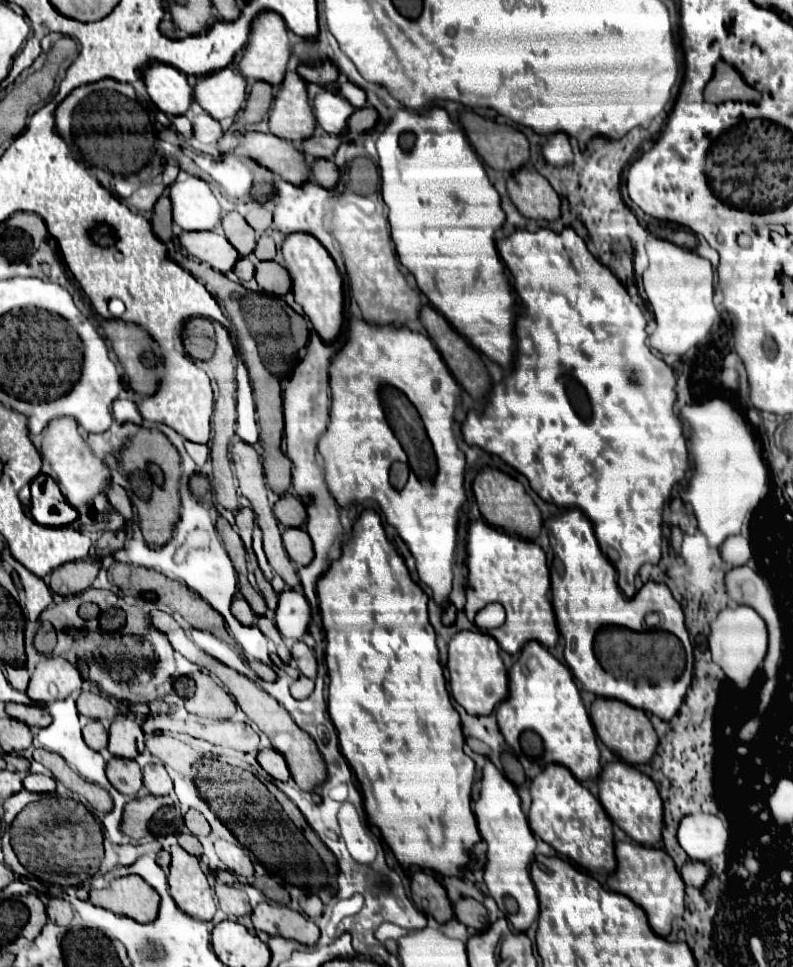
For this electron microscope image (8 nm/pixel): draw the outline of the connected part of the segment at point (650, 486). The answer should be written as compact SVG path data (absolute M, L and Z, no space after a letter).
M518 228L508 238L498 240L496 246L498 246L498 252L500 252L506 268L512 274L514 290L516 290L518 300L520 300L520 314L516 316L516 330L514 330L518 358L514 362L510 378L506 378L502 384L492 386L488 400L484 404L484 410L482 412L468 410L466 420L462 422L462 436L468 444L476 444L490 454L500 456L512 468L522 472L528 478L530 486L546 502L552 502L552 504L564 506L564 508L580 508L592 520L594 532L596 532L596 538L600 542L602 552L610 558L610 562L618 570L620 590L624 594L628 594L628 598L632 598L634 592L636 592L634 578L636 578L638 568L646 562L658 564L658 560L660 560L662 508L664 508L664 502L670 498L672 486L678 484L680 480L684 480L684 474L688 470L688 450L686 450L686 438L684 438L684 432L682 432L682 422L672 412L672 406L674 406L674 400L676 400L674 374L666 366L666 362L658 356L658 352L652 352L652 348L646 346L646 338L648 338L646 318L638 310L638 306L630 300L622 282L610 272L610 268L600 264L588 252L584 240L572 228L570 228L568 238L564 238L564 234L556 234L550 228L540 228L536 232L528 232L528 230Z

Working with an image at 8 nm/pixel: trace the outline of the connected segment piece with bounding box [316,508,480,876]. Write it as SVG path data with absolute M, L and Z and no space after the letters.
M368 508L360 514L360 518L354 522L354 528L350 530L350 538L342 546L342 554L338 560L330 564L330 568L320 576L318 584L318 598L320 598L320 612L322 612L322 626L326 628L326 664L328 664L328 712L330 718L338 730L338 740L340 740L340 750L346 756L348 764L352 766L358 782L360 782L360 792L364 796L364 808L368 814L368 820L376 824L398 858L402 866L422 866L422 868L432 868L444 876L458 876L460 868L468 862L464 850L472 850L476 842L480 842L480 832L476 826L476 816L470 806L470 792L472 792L472 782L474 782L474 762L468 758L462 750L464 746L464 734L460 726L460 716L454 710L450 702L450 694L446 690L446 680L442 674L442 666L438 660L438 649L436 646L436 635L430 620L428 620L428 596L424 590L412 582L408 568L404 566L404 560L396 552L396 548L390 544L382 520L376 510Z

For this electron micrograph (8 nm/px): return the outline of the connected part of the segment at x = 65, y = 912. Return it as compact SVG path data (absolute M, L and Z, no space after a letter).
M50 898L48 918L58 926L68 926L72 922L72 906L62 898Z

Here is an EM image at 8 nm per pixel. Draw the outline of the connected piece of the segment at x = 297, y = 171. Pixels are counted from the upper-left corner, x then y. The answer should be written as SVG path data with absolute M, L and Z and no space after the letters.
M238 132L238 138L240 148L248 158L256 160L272 174L278 174L282 180L288 180L292 184L310 180L310 170L306 174L304 156L292 142L262 132Z

